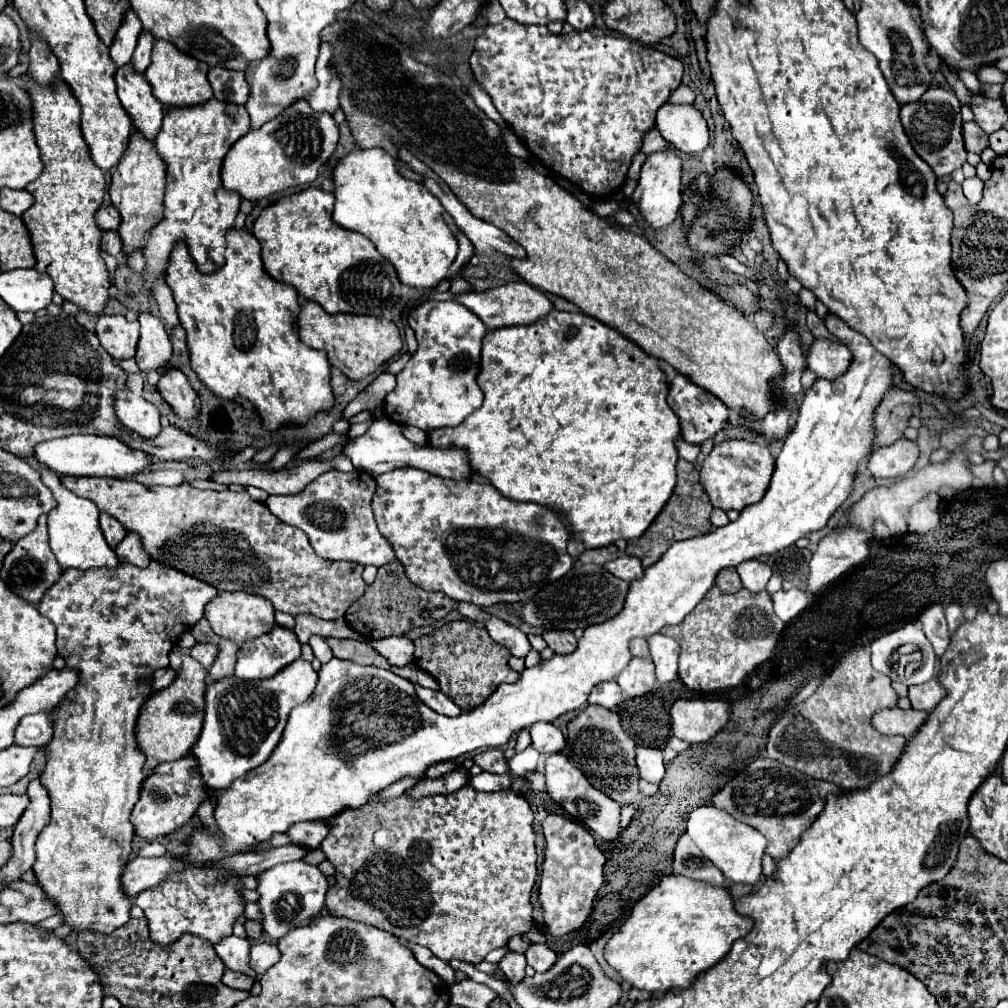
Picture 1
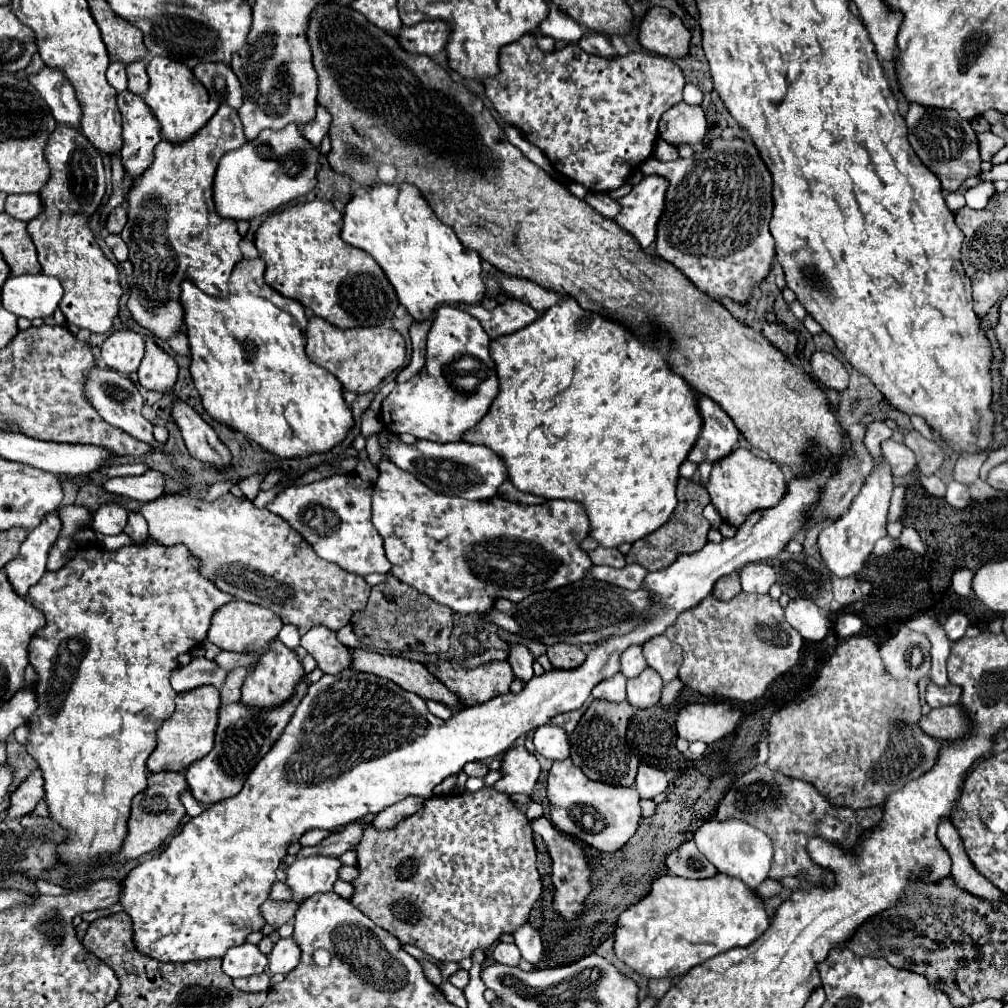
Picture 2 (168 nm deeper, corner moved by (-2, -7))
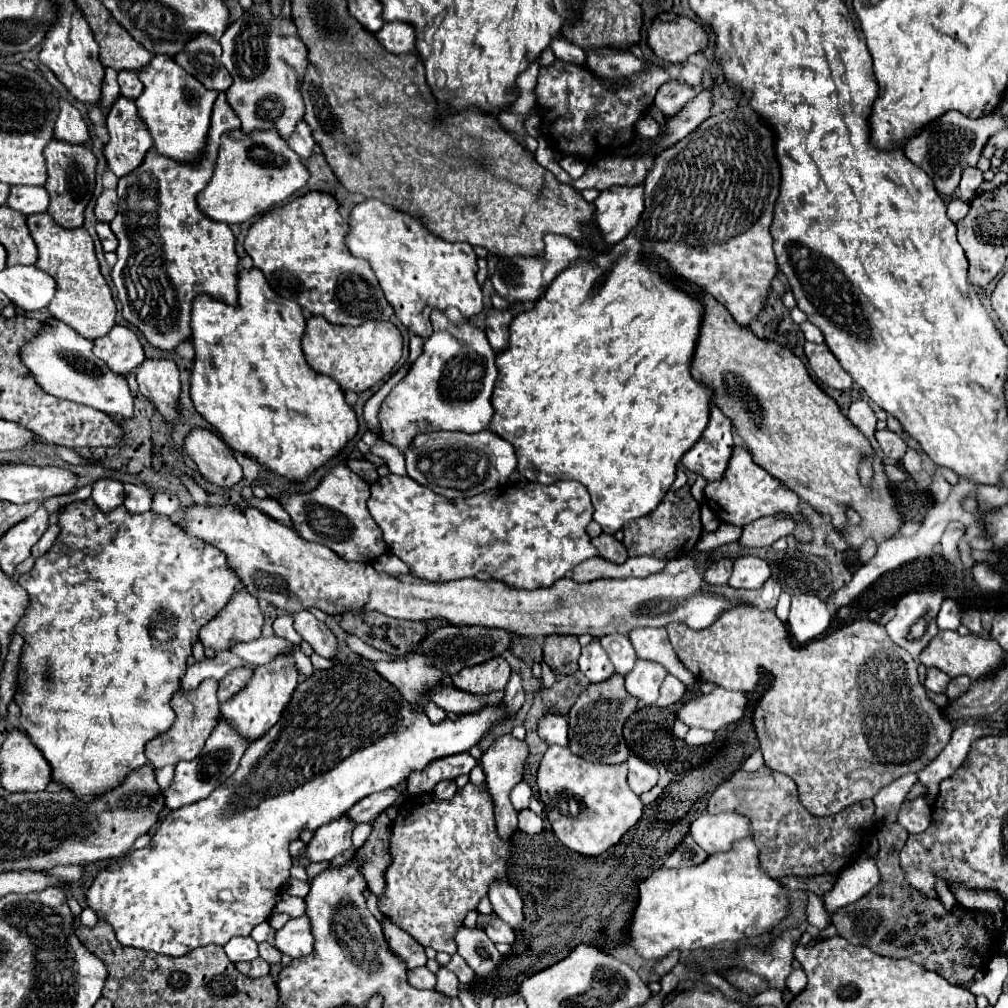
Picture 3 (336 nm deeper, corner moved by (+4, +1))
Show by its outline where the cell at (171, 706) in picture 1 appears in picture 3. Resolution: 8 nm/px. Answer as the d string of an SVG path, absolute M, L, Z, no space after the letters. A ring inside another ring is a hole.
M205 679L197 689L193 691L177 691L171 699L171 707L177 715L175 723L171 725L171 729L155 739L151 739L145 745L145 757L149 759L149 763L159 769L165 765L177 765L179 761L189 761L195 759L207 737L211 735L217 717L219 717L219 701L217 701L217 681L215 679Z

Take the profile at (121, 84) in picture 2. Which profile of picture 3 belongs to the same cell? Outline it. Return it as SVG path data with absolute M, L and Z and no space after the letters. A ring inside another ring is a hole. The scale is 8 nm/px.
M105 69L105 79L103 79L103 99L101 105L103 107L111 107L113 101L119 97L119 85L117 85L117 71L113 69Z

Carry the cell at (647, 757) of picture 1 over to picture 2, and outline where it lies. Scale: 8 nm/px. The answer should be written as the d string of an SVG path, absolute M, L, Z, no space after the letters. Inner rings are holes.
M639 765L635 785L637 785L637 791L639 791L641 799L653 799L655 795L663 793L669 783L667 783L667 777L661 769L649 767L649 765Z

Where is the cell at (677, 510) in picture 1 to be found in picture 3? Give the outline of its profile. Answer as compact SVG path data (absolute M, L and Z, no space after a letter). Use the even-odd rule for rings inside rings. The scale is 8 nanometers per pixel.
M683 485L681 489L671 489L653 513L627 523L623 527L623 533L625 533L623 545L627 547L629 557L639 557L639 555L651 555L657 559L685 557L695 549L703 533L701 517L699 517L699 503L693 499L689 485Z

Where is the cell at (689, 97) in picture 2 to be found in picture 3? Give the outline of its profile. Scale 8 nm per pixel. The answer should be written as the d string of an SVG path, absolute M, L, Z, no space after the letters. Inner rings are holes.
M685 63L685 65L681 67L681 71L679 71L679 79L681 79L683 83L691 85L691 87L697 87L697 85L701 83L701 75L703 75L701 67L689 65L689 63Z

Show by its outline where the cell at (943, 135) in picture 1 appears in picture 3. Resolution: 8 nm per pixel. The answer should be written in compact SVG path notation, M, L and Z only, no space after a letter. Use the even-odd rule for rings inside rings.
M947 111L947 115L937 117L937 121L927 123L917 135L909 137L903 143L903 151L909 157L909 161L913 161L933 179L935 189L941 195L951 195L959 185L963 169L977 165L977 159L981 157L981 151L987 139L1003 127L1005 127L1005 121L997 113L985 115L981 119L969 119L959 111Z

